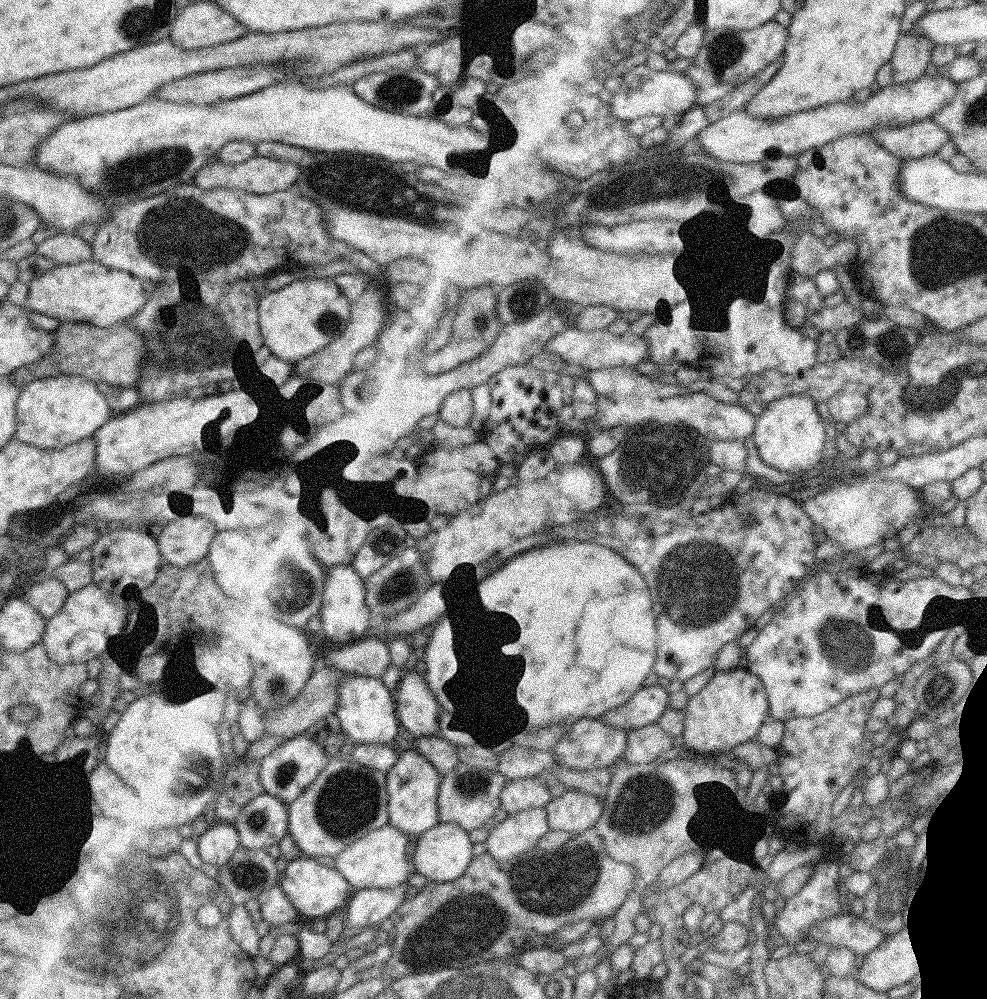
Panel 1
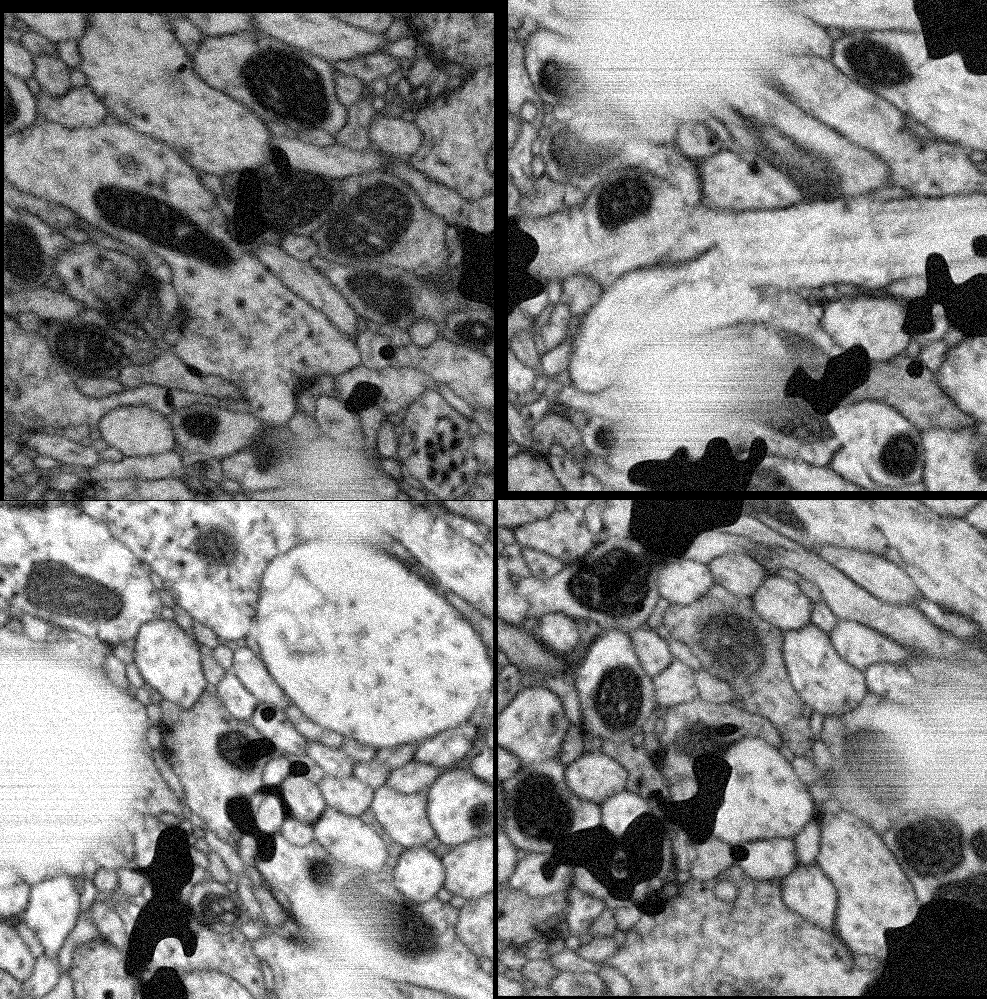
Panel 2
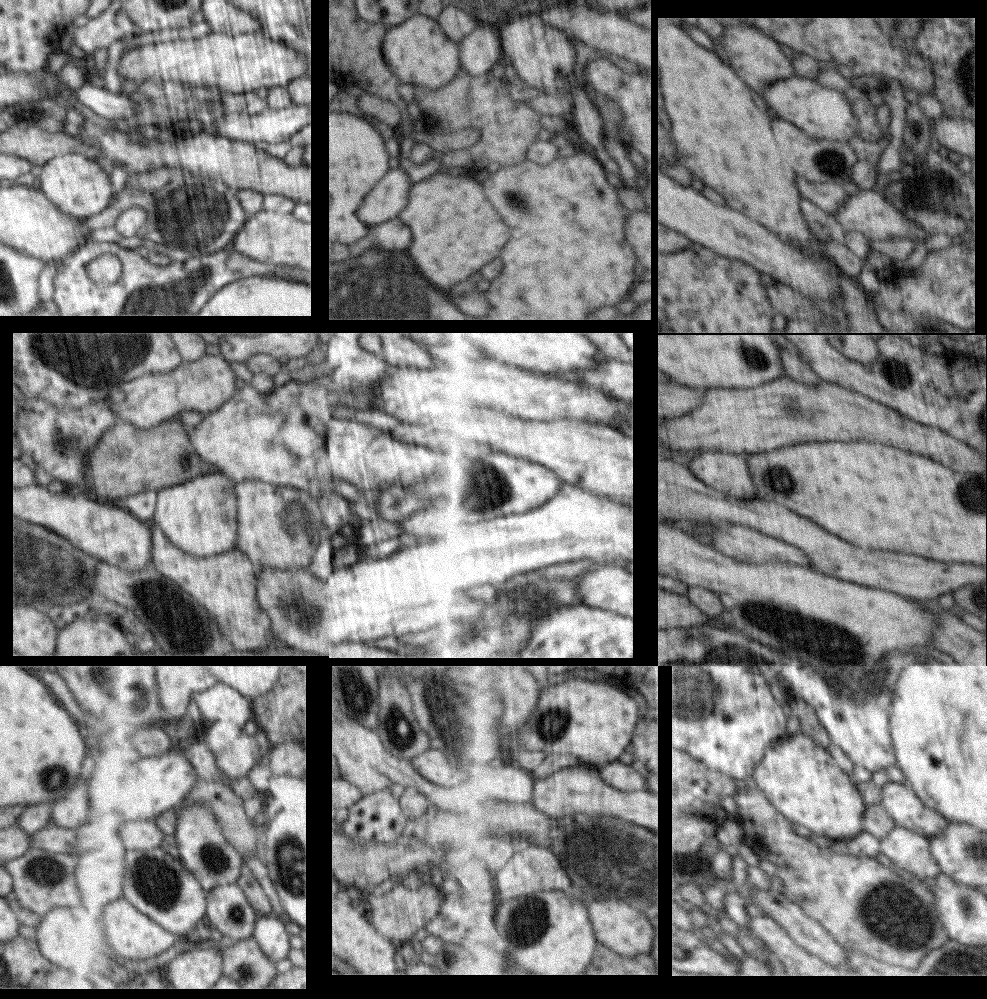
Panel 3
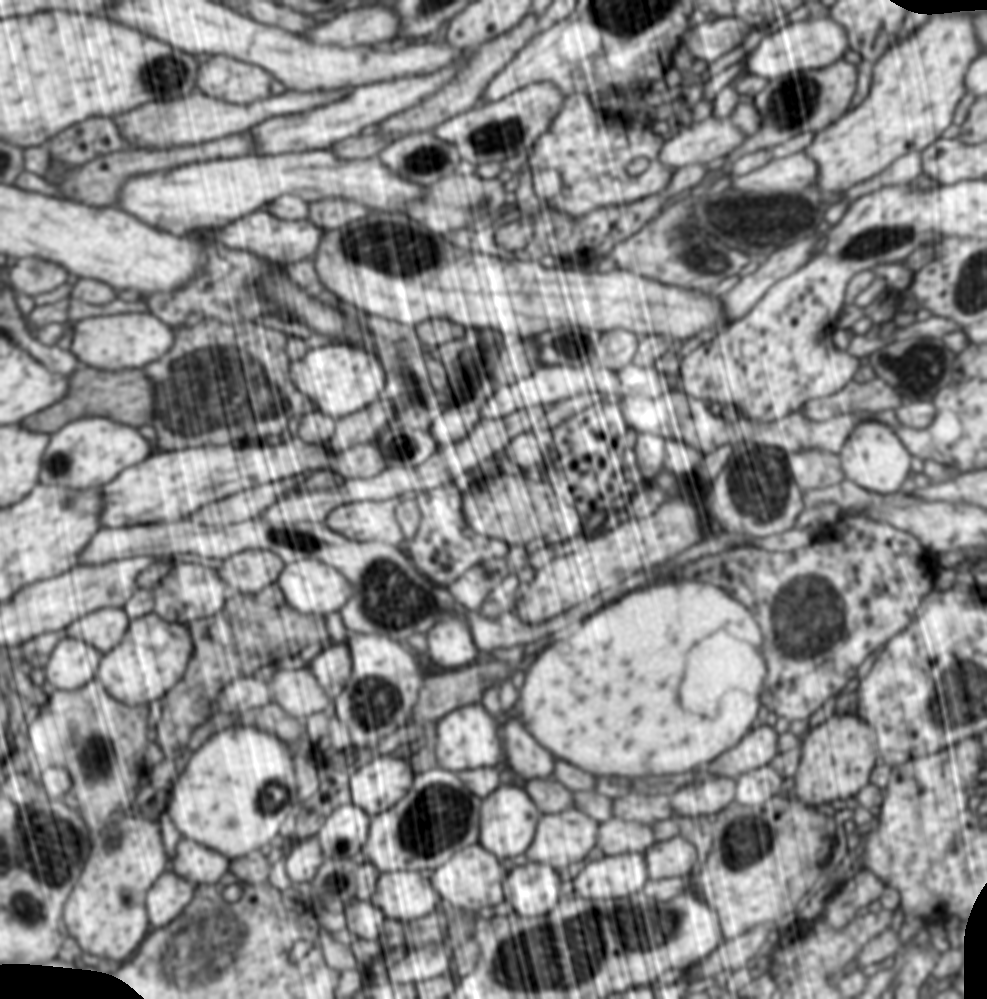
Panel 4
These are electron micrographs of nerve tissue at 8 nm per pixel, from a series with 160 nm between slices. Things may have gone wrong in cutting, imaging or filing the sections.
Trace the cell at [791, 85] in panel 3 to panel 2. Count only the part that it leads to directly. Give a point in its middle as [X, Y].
[309, 27]

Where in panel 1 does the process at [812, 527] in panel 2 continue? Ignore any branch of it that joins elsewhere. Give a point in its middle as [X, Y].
[185, 427]

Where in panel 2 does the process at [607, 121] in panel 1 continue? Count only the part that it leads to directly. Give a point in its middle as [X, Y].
[459, 137]

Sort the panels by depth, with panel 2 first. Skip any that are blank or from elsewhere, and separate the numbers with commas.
2, 4, 1, 3

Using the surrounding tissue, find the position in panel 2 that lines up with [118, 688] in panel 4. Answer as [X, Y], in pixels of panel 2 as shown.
[847, 695]

